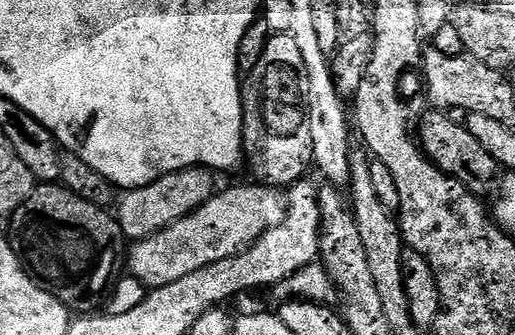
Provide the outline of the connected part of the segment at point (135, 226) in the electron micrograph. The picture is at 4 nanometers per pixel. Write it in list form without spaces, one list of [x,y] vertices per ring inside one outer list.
[[[188,166],[186,170],[178,170],[144,186],[128,189],[124,193],[127,195],[124,198],[122,195],[117,202],[117,217],[124,239],[142,240],[153,236],[181,220],[186,214],[192,214],[194,210],[204,206],[217,193],[214,177],[216,178],[216,175],[210,169]]]

